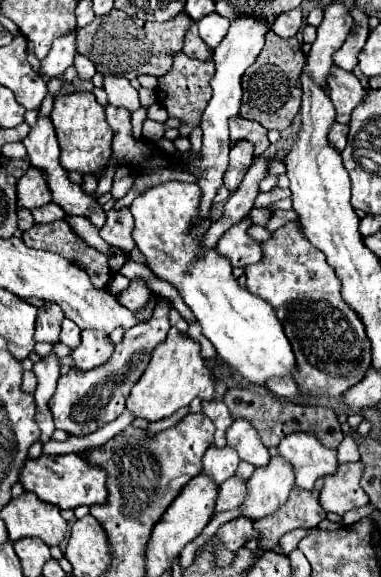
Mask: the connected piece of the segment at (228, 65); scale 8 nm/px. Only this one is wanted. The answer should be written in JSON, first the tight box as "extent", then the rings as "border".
{"extent":[188,16,270,216],"border":[[[244,16],[240,20],[234,20],[230,24],[228,34],[224,36],[222,44],[214,50],[214,64],[216,64],[216,76],[212,78],[212,90],[214,96],[208,102],[204,114],[202,114],[202,158],[188,164],[188,172],[198,176],[198,184],[202,188],[202,214],[208,216],[212,198],[222,184],[222,176],[229,166],[230,136],[228,136],[228,120],[238,114],[240,100],[242,100],[242,74],[244,70],[256,60],[256,56],[262,52],[264,38],[270,30],[270,24],[264,24],[264,20],[252,20],[250,16]]]}

